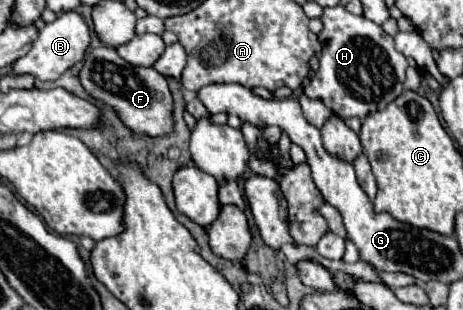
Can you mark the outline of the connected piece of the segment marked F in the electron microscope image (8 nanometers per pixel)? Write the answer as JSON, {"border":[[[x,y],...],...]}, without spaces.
{"border":[[[102,45],[86,53],[84,67],[80,69],[80,83],[94,99],[114,107],[132,131],[150,137],[160,137],[172,131],[172,95],[166,77],[158,75],[152,67],[146,69],[126,63],[114,47]]]}

